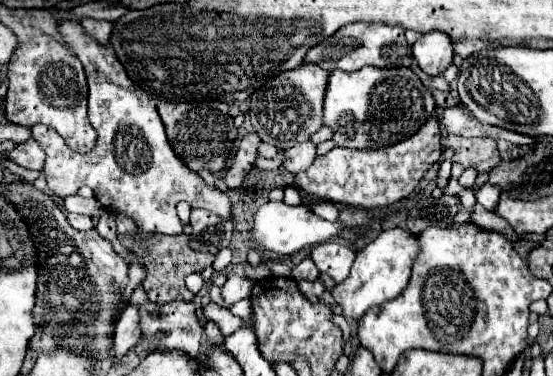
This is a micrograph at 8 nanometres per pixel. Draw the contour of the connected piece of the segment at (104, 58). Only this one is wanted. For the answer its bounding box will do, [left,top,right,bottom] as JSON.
[32,21,230,235]

